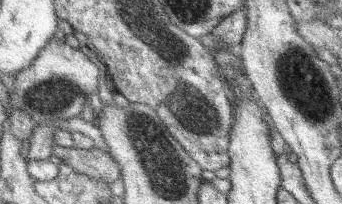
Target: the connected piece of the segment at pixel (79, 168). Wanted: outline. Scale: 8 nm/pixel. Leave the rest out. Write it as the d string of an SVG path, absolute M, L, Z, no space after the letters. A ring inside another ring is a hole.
M53 144L53 155L59 157L76 174L87 176L95 181L104 181L107 185L119 181L119 165L107 151L93 147L89 150L63 148Z

